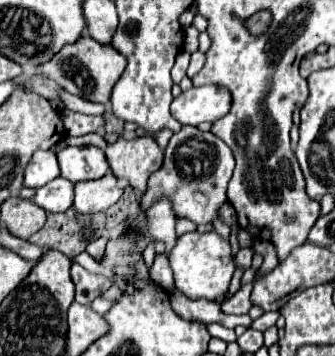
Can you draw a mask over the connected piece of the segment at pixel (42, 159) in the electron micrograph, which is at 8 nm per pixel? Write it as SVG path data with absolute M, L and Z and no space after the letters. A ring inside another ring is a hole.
M36 151L24 173L24 187L42 187L60 175L54 151Z

